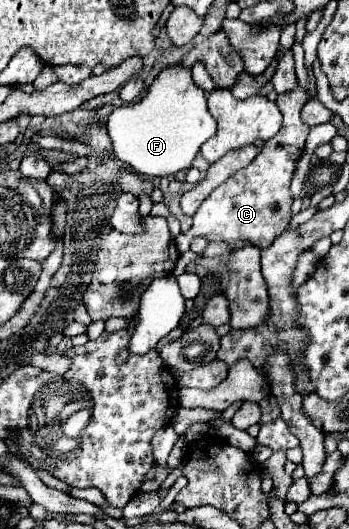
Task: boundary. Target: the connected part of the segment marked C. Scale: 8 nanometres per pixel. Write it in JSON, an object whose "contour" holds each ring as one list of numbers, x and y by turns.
{"contour":[[303,88,293,90,291,94,277,96,277,106,283,114,281,130,265,142,265,146,249,166,241,168,229,180,217,186,211,192,211,196,199,206,199,210,193,216,193,228,175,238,179,253,190,249,191,238,195,236,205,236,209,242,225,244,247,240,259,248,267,248,275,240,275,236,279,236,287,228,289,220,293,218,291,204,295,200,289,186,295,166,303,154,305,138,309,134,309,126,301,120,301,108,307,100,309,98]]}

